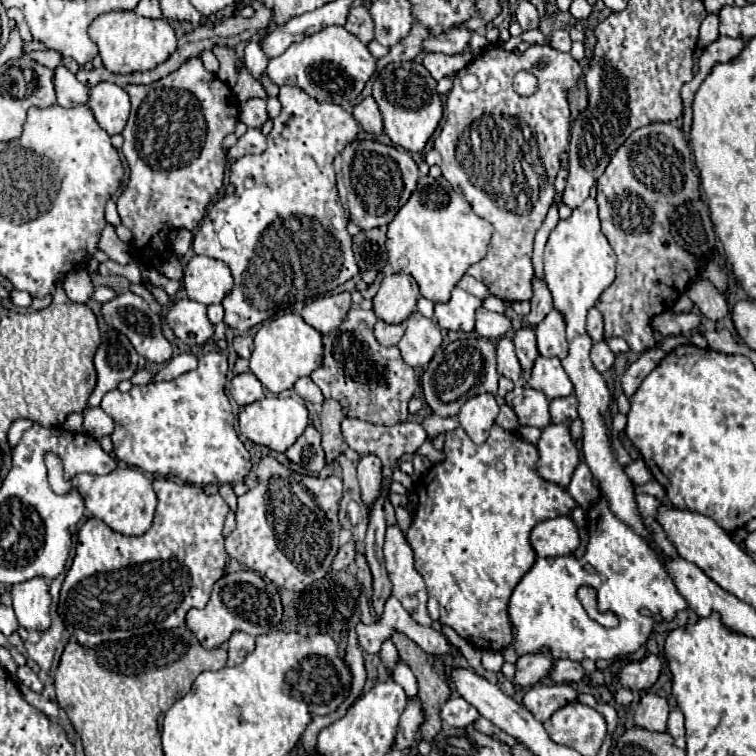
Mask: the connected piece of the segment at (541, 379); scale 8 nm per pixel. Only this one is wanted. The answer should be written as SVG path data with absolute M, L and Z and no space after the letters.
M538 357L534 361L528 383L530 383L530 387L540 389L550 401L556 397L568 397L568 395L572 395L572 389L574 389L570 377L566 375L566 371L560 365L560 359L556 359L556 357L552 357L552 359Z

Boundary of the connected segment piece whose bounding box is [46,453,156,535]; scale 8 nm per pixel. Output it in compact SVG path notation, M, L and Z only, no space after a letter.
M46 453L46 467L48 467L48 481L54 493L70 493L70 489L78 489L78 493L84 499L86 517L98 517L108 527L122 535L142 535L150 529L154 509L156 509L156 495L152 489L152 483L144 477L144 473L136 467L116 467L108 475L88 475L80 473L78 477L64 479L62 461L54 453Z

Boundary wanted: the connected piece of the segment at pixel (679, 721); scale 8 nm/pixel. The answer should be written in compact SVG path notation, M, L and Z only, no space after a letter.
M672 709L668 715L668 733L674 737L674 745L680 749L686 749L686 737L684 737L684 715L680 709Z

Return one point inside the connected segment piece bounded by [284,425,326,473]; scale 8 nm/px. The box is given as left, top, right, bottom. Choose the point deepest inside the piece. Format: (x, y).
(307, 451)

